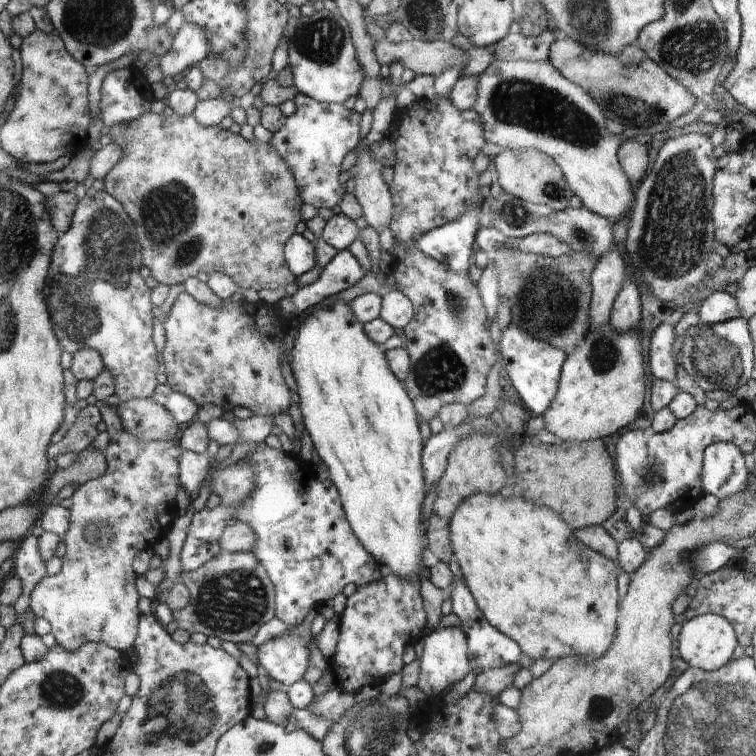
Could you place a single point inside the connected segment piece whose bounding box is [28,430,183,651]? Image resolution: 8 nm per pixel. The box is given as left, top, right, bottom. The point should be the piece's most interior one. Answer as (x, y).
(93, 598)

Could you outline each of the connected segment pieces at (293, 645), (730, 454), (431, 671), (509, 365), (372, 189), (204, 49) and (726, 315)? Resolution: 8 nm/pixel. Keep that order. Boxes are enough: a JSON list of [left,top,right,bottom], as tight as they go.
[[256,625,313,684],[701,442,750,501],[416,626,476,697],[500,322,568,417],[352,147,393,232],[158,23,211,80],[697,291,742,324]]

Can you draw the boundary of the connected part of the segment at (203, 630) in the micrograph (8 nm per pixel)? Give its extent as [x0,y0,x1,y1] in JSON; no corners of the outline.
[172,551,276,646]

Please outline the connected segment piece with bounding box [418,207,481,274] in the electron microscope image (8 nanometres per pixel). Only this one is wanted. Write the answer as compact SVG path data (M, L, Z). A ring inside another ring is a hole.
M480 207L465 212L454 222L437 226L433 231L418 239L418 248L426 256L441 261L453 272L468 273L470 255L475 250L475 236L479 229Z

